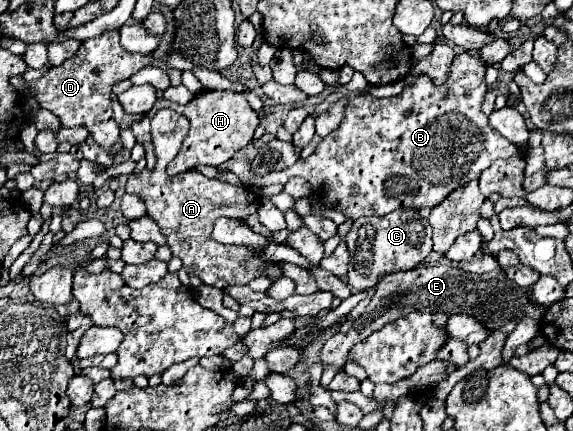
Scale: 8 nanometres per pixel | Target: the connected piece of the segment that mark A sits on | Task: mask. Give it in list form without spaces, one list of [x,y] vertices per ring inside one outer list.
[[[154,166],[152,170],[130,174],[126,182],[126,192],[138,194],[142,196],[142,200],[146,200],[148,216],[156,220],[160,230],[168,236],[168,246],[172,250],[173,257],[180,258],[184,270],[198,276],[204,284],[216,288],[228,288],[228,286],[247,284],[256,276],[266,276],[270,280],[280,278],[278,262],[264,258],[264,250],[234,246],[234,244],[228,246],[212,238],[214,222],[220,216],[228,216],[228,218],[244,220],[256,234],[266,236],[268,242],[272,240],[272,232],[268,232],[258,220],[258,208],[262,202],[254,190],[248,190],[246,186],[234,186],[224,180],[206,178],[196,170],[170,178],[166,174],[166,168]]]

